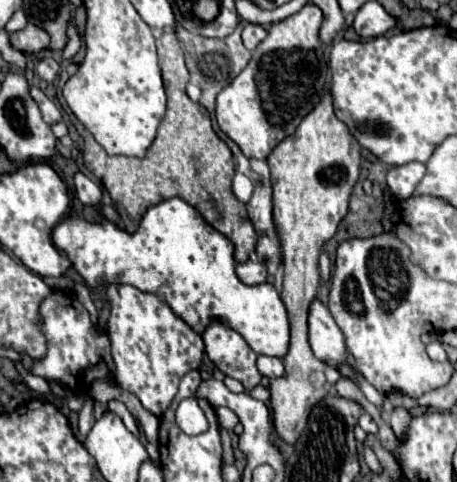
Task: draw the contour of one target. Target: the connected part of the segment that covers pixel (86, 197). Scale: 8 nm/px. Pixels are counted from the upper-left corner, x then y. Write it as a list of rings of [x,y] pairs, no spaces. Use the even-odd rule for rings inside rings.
[[[76,173],[74,175],[74,183],[76,183],[76,191],[78,191],[78,197],[84,205],[94,205],[98,207],[102,203],[102,189],[90,181],[86,175],[82,173]]]

